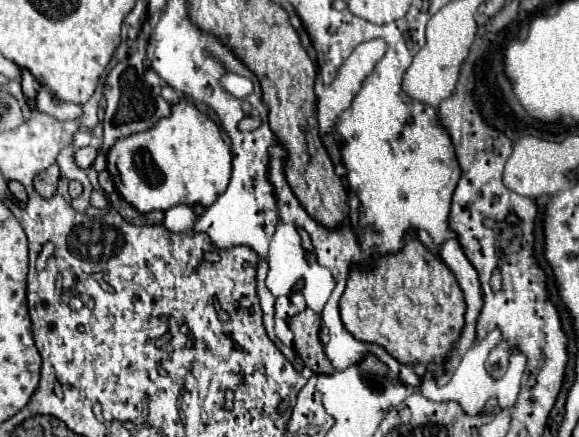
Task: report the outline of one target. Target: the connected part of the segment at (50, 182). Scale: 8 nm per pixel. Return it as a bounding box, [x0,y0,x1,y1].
[33,164,61,198]

